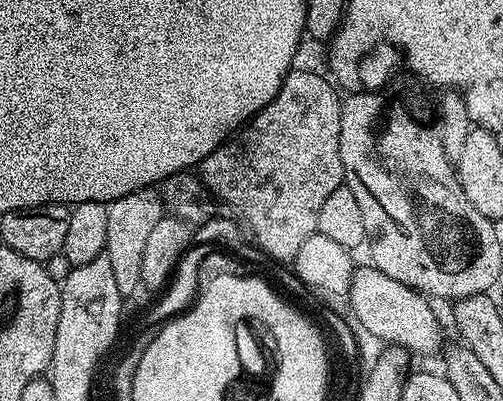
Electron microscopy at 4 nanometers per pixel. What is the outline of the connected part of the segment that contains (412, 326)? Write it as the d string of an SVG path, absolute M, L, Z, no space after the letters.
M374 267L357 268L352 274L352 286L346 298L352 304L352 313L356 316L355 324L365 329L372 337L386 342L389 346L399 347L412 355L417 353L441 352L440 344L444 341L444 329L432 310L433 302L423 293L415 293L398 279L390 279L390 275L382 275Z

